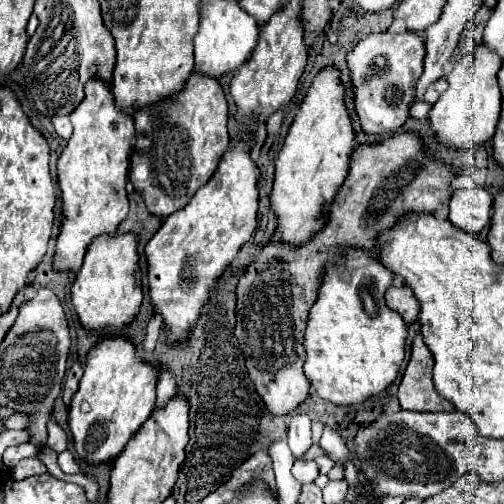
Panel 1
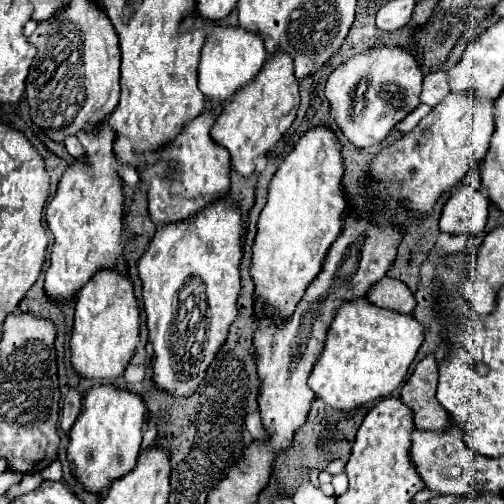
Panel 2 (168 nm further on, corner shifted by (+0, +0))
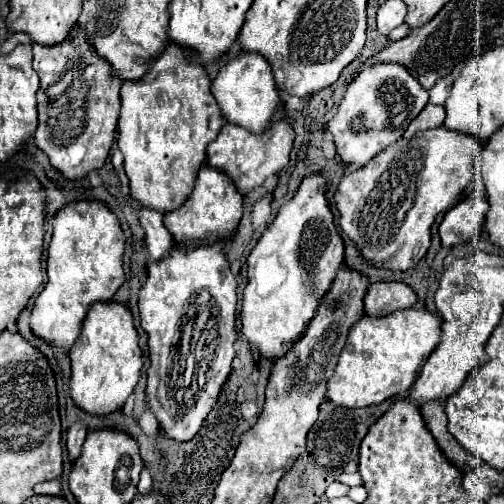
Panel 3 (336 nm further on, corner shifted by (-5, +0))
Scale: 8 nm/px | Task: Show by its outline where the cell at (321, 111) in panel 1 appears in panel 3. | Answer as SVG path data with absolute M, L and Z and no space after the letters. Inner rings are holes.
M315 174L305 178L293 200L281 206L277 218L247 258L249 282L243 290L241 332L261 358L277 360L293 348L305 334L341 266L343 240L333 224L333 214L325 198L325 182Z

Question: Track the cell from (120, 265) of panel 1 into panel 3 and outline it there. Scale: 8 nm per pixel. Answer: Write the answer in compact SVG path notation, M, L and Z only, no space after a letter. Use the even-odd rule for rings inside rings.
M107 302L95 304L85 322L79 340L71 348L71 380L69 394L83 412L93 416L109 416L115 410L121 410L137 380L141 376L141 348L139 336L133 326L133 316L127 306Z

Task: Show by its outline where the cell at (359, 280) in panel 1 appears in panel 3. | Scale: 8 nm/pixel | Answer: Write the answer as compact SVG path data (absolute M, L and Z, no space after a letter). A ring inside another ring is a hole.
M427 308L397 310L383 318L363 316L351 326L335 374L327 382L327 398L345 408L365 408L405 394L429 354L439 346L441 324L441 314Z

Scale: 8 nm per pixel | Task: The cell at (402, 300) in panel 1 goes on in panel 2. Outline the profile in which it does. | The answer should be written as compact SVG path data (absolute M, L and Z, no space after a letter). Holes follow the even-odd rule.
M382 278L378 284L374 284L366 298L380 308L396 310L402 314L412 314L414 306L416 306L416 300L414 300L412 292L408 290L408 286L400 280L392 280L392 278Z

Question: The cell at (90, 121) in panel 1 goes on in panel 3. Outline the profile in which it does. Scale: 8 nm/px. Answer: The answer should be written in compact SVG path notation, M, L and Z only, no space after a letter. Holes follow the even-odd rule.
M83 200L63 206L53 220L53 240L47 250L47 284L35 300L29 322L31 332L69 354L89 308L103 300L109 302L123 284L123 250L123 230L105 204Z

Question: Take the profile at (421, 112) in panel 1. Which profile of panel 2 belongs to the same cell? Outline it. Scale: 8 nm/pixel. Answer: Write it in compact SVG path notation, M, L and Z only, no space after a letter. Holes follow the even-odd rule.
M420 104L416 110L412 110L396 128L400 130L400 132L410 132L410 130L414 130L416 128L416 124L430 112L432 108L430 106L426 106L426 104Z

